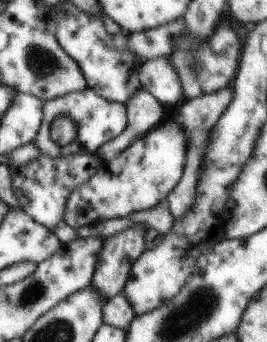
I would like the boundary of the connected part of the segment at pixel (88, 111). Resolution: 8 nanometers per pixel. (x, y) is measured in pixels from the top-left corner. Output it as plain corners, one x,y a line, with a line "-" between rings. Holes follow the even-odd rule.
86,88
80,92
68,93
43,103
43,119
34,143
42,154
48,154
50,158
84,153
94,155
103,144
120,136
127,126
127,106
102,98
91,88
-
59,116
68,116
76,124
76,140
72,144
61,146
56,144
51,138
52,121

